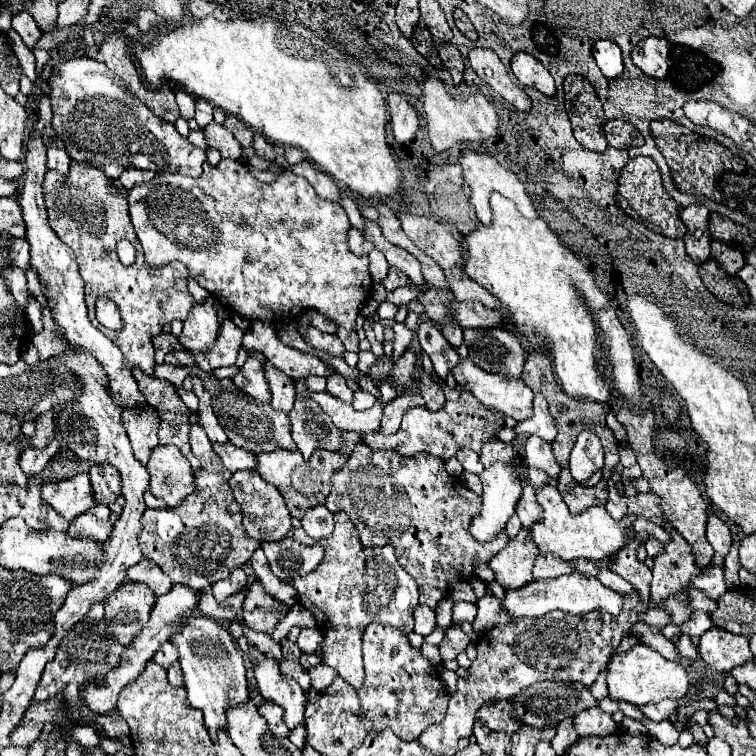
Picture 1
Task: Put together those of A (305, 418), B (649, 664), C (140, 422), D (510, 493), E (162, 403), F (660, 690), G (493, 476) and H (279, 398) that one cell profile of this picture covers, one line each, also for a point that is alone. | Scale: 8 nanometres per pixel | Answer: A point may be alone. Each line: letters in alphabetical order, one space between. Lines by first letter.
A
B F
C
D G
E
H

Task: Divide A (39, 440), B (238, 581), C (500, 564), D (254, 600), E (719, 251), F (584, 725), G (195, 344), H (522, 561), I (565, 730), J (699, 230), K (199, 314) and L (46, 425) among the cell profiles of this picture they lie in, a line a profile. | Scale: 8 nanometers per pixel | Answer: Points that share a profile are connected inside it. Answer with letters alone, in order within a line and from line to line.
A L
B
C H
D
E
F
G K
I
J

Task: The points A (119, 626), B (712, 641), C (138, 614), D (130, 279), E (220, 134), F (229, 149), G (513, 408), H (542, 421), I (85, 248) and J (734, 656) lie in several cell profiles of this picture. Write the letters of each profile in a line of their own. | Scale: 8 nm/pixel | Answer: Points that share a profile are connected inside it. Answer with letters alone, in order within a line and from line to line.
A C
B J
D I
E F
G
H

